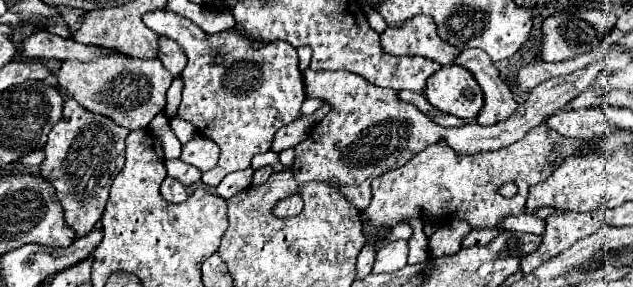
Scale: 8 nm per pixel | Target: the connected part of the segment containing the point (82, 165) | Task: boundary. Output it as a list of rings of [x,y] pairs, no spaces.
[[[75,98],[65,100],[63,120],[51,130],[45,144],[45,160],[41,164],[41,176],[47,178],[63,204],[65,220],[77,236],[85,236],[101,220],[107,204],[113,178],[125,164],[125,138],[129,130],[115,124],[111,118],[93,114],[77,104]]]

